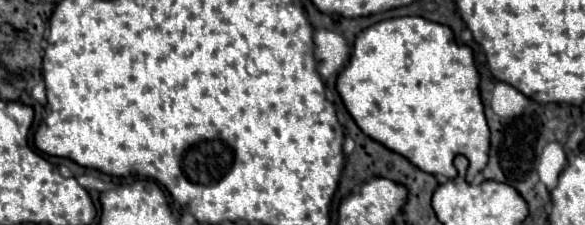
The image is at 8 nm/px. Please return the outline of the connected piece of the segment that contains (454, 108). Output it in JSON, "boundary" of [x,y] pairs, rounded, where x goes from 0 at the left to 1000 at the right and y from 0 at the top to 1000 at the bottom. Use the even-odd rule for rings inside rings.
{"boundary":[[[720,76],[662,84],[617,138],[607,173],[593,298],[576,342],[576,404],[597,511],[627,609],[689,689],[720,760],[757,778],[764,796],[776,796],[783,773],[774,742],[774,707],[781,689],[795,689],[802,707],[802,813],[809,813],[826,760],[836,680],[836,564],[815,378],[819,324],[809,289],[809,227],[795,200],[781,200],[768,120]]]}

